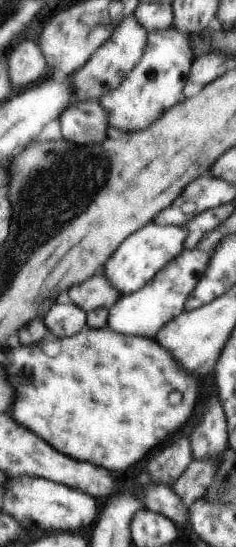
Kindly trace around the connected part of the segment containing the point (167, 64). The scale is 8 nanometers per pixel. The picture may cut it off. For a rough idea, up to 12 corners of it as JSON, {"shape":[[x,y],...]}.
{"shape":[[149,33],[145,56],[98,101],[111,126],[143,131],[186,100],[192,36]]}

